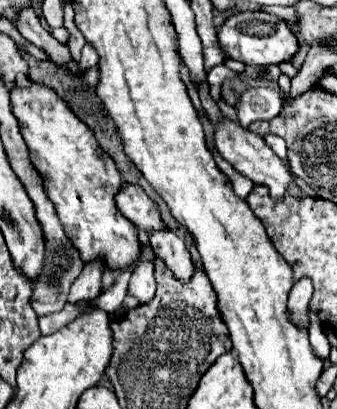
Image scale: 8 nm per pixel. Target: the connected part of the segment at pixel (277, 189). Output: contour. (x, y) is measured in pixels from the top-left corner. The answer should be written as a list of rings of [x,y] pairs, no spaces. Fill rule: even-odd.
[[[228,117],[212,123],[212,127],[214,127],[214,147],[220,153],[220,157],[226,159],[230,165],[234,165],[234,169],[238,169],[242,175],[246,175],[254,183],[266,185],[270,189],[272,199],[280,199],[282,193],[286,191],[288,183],[294,183],[286,163],[264,143],[264,139],[260,135],[252,135],[250,131],[242,129],[242,125],[238,121],[232,121]]]

